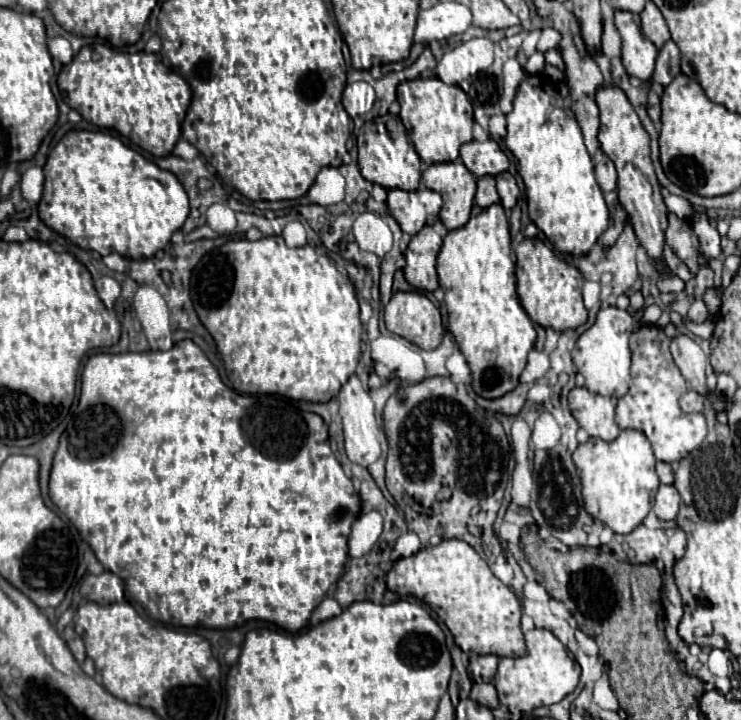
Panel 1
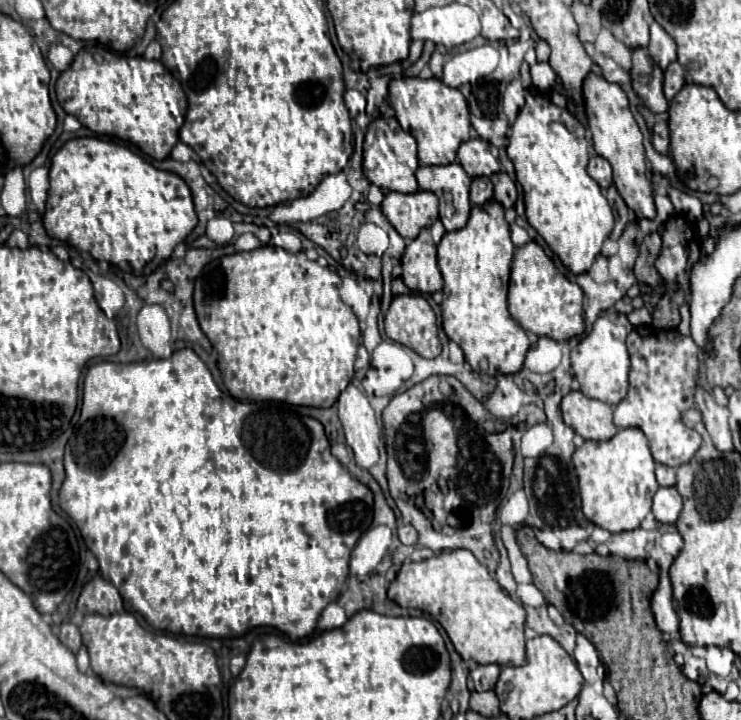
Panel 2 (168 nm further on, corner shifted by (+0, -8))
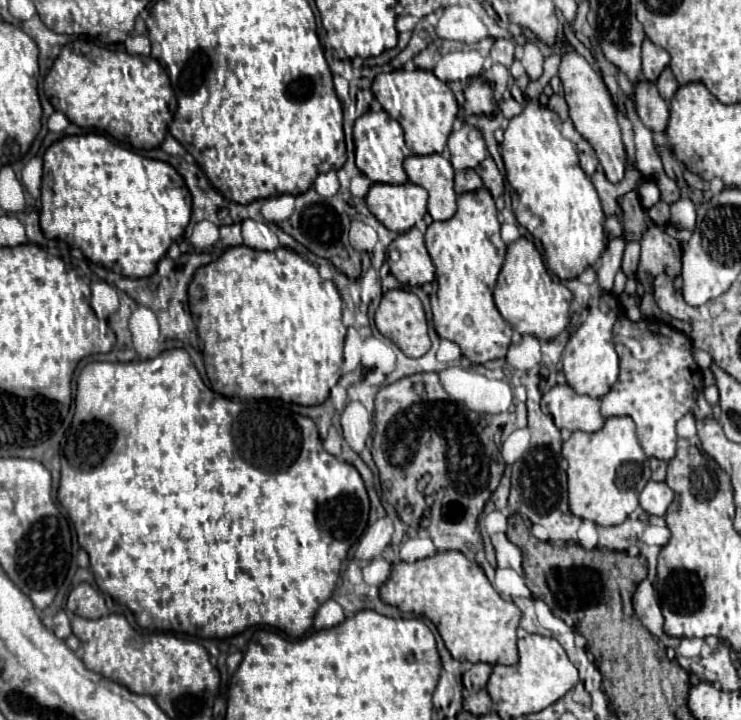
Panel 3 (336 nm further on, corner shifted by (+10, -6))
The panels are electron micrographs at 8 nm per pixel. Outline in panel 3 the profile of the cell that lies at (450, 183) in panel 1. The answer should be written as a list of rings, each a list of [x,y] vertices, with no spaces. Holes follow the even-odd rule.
[[[440,153],[410,155],[404,159],[404,169],[412,183],[428,191],[428,213],[434,221],[446,221],[456,213],[454,169],[448,157]]]

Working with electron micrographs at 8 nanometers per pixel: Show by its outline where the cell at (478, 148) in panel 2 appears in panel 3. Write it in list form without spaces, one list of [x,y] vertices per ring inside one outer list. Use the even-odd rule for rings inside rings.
[[[462,125],[448,137],[450,163],[456,171],[476,169],[488,155],[482,133],[472,125]]]

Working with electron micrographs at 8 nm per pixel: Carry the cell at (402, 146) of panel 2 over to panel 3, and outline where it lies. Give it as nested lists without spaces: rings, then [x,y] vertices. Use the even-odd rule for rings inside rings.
[[[366,111],[364,115],[360,115],[358,119],[356,119],[356,125],[353,128],[353,139],[354,145],[356,145],[356,167],[372,181],[372,183],[390,183],[390,185],[404,185],[406,181],[408,181],[408,177],[406,177],[406,171],[404,171],[404,167],[402,167],[402,163],[404,163],[404,133],[402,133],[402,127],[400,127],[400,123],[396,121],[396,119],[392,119],[386,111]]]

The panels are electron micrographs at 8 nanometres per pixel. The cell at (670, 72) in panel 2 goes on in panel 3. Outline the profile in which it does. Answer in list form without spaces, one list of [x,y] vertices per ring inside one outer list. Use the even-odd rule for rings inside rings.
[[[666,67],[666,69],[662,71],[662,75],[660,75],[658,81],[656,81],[656,87],[658,87],[658,93],[660,93],[662,99],[670,101],[670,99],[674,97],[674,93],[678,91],[680,85],[678,85],[678,81],[676,81],[676,77],[674,77],[674,73],[672,73],[670,67]]]

